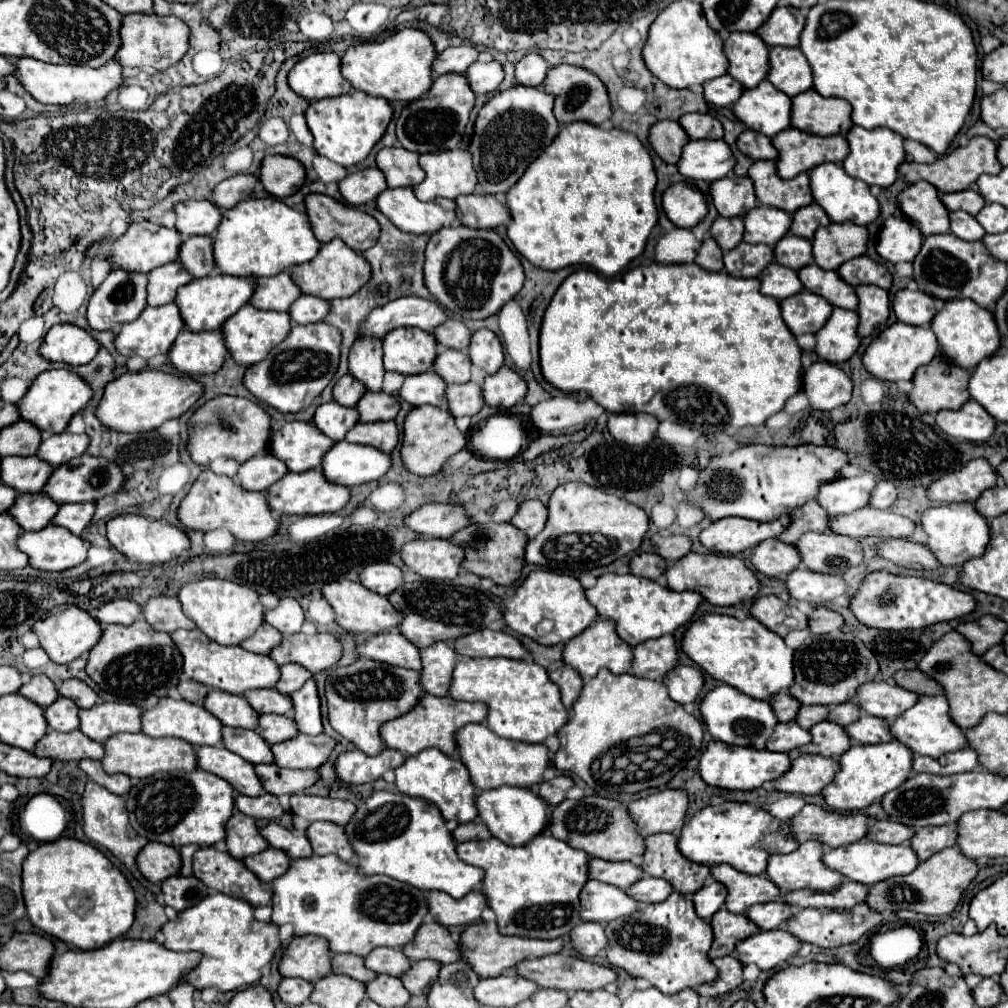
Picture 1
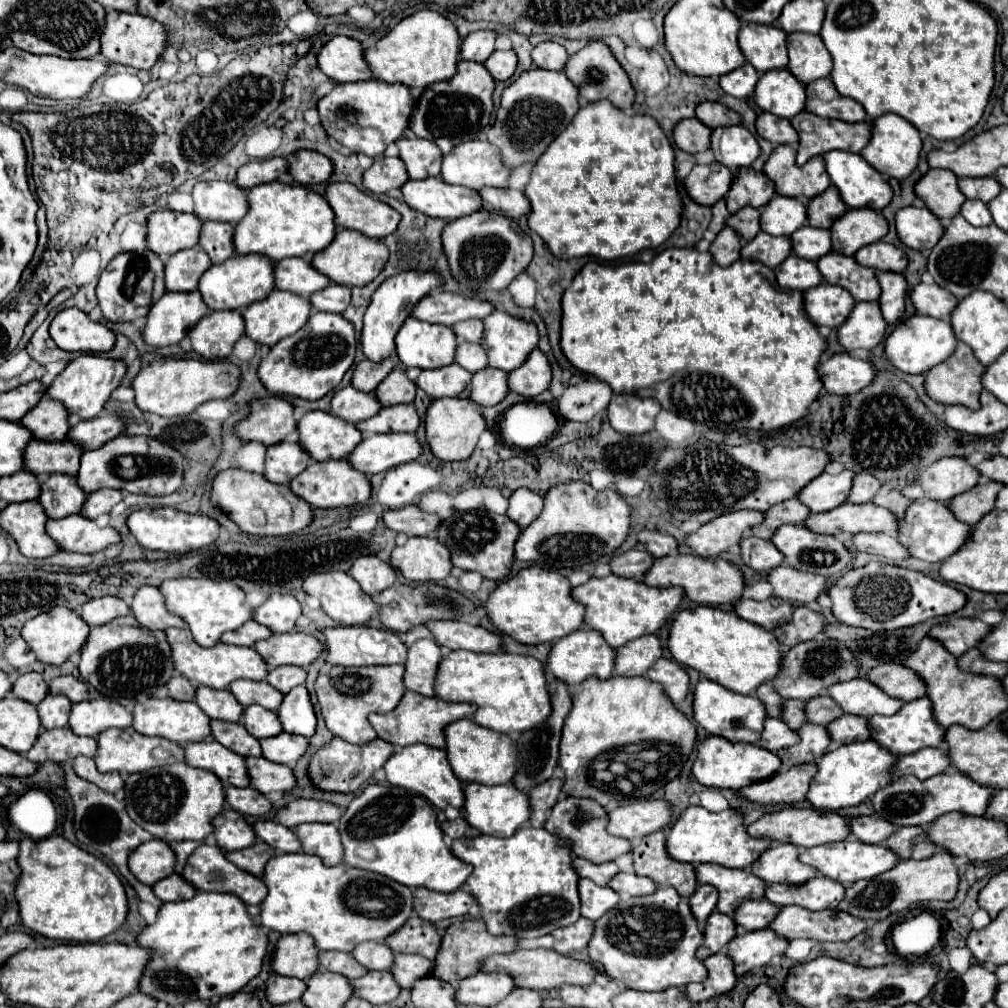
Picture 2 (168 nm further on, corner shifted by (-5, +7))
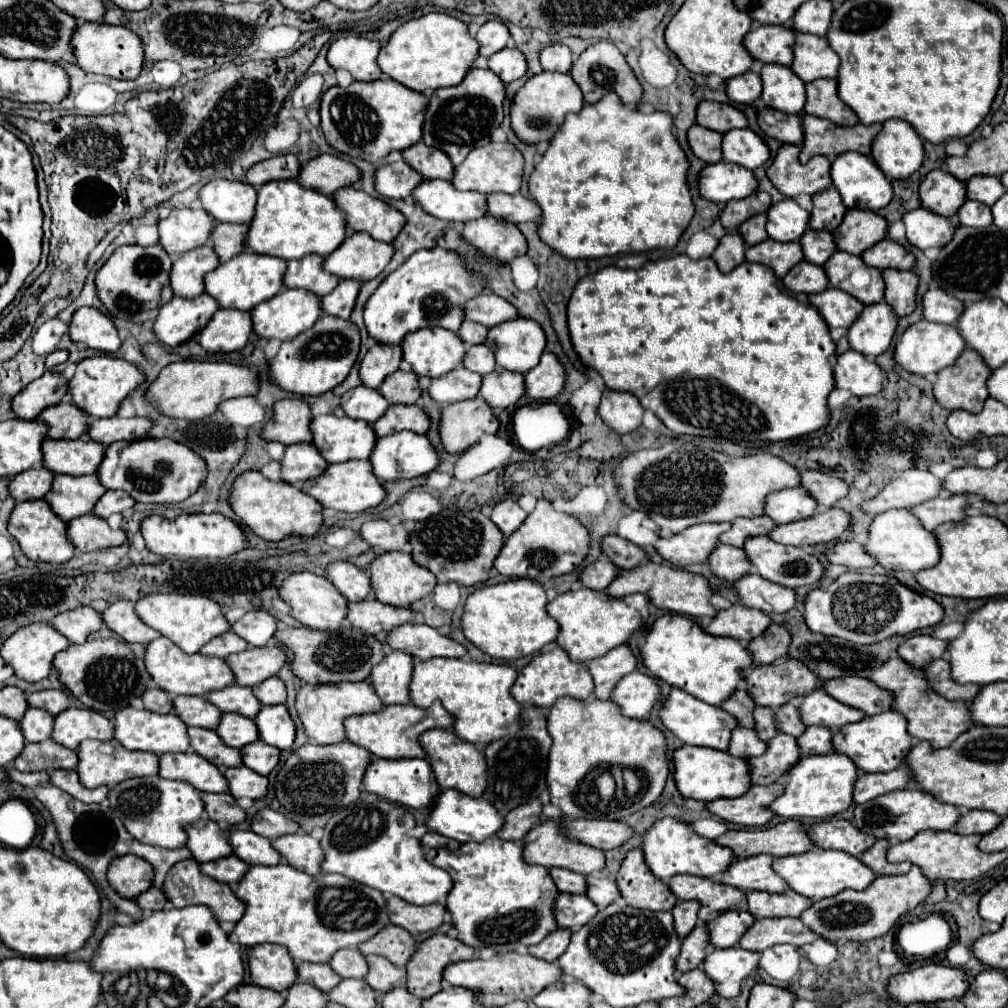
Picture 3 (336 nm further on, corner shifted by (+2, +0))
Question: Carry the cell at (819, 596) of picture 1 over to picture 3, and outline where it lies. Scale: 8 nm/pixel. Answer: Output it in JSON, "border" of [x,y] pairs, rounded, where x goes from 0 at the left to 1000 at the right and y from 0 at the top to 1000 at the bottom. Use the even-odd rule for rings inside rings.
{"border":[[[740,569],[728,577],[728,587],[732,595],[742,601],[756,605],[760,609],[776,609],[790,601],[790,589],[786,583],[776,583],[756,575],[756,571]]]}

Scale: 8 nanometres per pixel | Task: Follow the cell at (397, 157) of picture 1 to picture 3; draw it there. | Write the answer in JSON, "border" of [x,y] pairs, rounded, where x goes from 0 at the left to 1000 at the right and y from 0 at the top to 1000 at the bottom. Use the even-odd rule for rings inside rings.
{"border":[[[421,141],[411,143],[409,147],[403,147],[401,159],[415,171],[419,171],[421,177],[438,177],[438,179],[448,179],[450,177],[450,163],[444,153],[438,149],[429,149]]]}

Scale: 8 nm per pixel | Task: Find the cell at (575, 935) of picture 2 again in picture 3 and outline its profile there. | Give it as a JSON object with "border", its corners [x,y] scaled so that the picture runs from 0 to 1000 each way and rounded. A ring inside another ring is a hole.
{"border":[[[554,921],[550,925],[546,925],[536,937],[532,938],[526,938],[524,944],[536,952],[542,952],[542,954],[550,954],[554,952],[554,948],[558,948],[558,944],[563,940],[565,937],[565,923],[562,921]]]}

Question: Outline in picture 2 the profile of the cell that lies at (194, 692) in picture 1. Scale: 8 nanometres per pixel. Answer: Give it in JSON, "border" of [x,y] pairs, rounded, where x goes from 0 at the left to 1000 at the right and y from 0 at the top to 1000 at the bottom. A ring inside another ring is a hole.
{"border":[[[174,670],[172,674],[168,674],[166,682],[168,682],[168,689],[172,693],[178,693],[178,695],[191,695],[193,693],[193,682],[182,670]]]}

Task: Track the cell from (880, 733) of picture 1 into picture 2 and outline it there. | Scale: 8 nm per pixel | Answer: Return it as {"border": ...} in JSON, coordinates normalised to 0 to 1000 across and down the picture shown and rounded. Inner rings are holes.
{"border":[[[836,709],[830,715],[820,719],[822,729],[828,739],[836,737],[848,737],[848,735],[860,735],[862,733],[862,715],[852,709]]]}

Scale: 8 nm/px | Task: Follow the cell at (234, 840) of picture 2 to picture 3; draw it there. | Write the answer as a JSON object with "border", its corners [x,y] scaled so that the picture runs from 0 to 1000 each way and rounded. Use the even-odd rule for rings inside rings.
{"border":[[[194,813],[183,821],[187,833],[185,841],[196,855],[210,855],[228,849],[228,837],[224,837],[224,825],[212,817],[212,813]]]}

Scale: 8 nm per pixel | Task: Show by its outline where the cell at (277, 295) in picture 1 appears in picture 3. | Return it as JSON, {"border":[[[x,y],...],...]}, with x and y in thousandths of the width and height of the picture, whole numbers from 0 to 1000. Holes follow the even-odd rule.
{"border":[[[315,252],[302,254],[300,258],[288,258],[286,270],[282,274],[282,282],[286,286],[312,288],[312,292],[315,294],[327,292],[335,284],[337,276],[323,270],[319,262],[321,262],[321,254]]]}

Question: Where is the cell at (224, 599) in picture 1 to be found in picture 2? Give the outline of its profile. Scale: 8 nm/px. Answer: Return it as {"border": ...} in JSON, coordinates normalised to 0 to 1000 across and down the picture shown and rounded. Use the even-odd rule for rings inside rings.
{"border":[[[207,572],[168,574],[160,580],[160,586],[164,588],[164,596],[170,608],[176,608],[178,612],[184,614],[184,618],[191,628],[191,634],[201,642],[217,638],[221,628],[239,622],[251,612],[251,602],[245,598],[243,586],[235,582],[231,576],[213,576]]]}

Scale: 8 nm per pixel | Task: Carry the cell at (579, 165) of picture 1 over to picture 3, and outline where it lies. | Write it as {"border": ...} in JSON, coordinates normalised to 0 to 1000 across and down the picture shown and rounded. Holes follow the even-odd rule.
{"border":[[[603,91],[591,103],[581,103],[575,111],[562,113],[558,127],[552,131],[552,135],[548,137],[538,159],[532,163],[530,171],[526,173],[526,196],[530,196],[538,206],[538,238],[542,238],[542,242],[546,242],[548,246],[554,246],[554,250],[558,250],[558,254],[569,254],[569,258],[669,246],[673,236],[677,234],[677,230],[681,228],[681,224],[685,222],[685,218],[688,214],[688,200],[687,200],[687,192],[685,192],[685,185],[683,185],[683,167],[685,167],[685,161],[683,161],[677,145],[673,143],[671,135],[667,133],[667,115],[663,111],[637,113],[635,109],[621,105],[611,95],[611,91]]]}

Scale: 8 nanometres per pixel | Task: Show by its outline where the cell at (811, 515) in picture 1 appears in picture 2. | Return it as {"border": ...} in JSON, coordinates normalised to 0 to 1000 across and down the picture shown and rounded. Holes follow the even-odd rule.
{"border":[[[791,493],[771,499],[759,509],[759,517],[755,521],[751,521],[751,525],[747,525],[747,531],[755,533],[755,535],[765,535],[775,521],[781,521],[781,519],[797,521],[803,511],[805,511],[803,503],[795,501],[795,497],[791,497]]]}

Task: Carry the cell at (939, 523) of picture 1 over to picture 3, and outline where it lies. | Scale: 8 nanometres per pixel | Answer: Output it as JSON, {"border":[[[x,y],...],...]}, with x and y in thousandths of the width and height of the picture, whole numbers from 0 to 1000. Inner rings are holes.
{"border":[[[883,506],[871,510],[861,524],[861,538],[857,540],[857,546],[881,565],[911,567],[931,558],[931,540],[927,540],[927,530],[919,528],[901,506]]]}

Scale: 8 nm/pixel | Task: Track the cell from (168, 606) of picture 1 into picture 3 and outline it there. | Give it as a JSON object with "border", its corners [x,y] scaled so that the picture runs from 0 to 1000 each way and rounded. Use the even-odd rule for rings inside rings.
{"border":[[[117,595],[115,599],[107,601],[101,607],[101,615],[111,627],[115,627],[127,639],[131,639],[131,637],[147,639],[149,635],[159,631],[157,627],[153,627],[153,623],[149,623],[149,621],[141,619],[141,615],[137,615],[137,611],[133,607],[133,597],[127,597],[127,595]]]}

